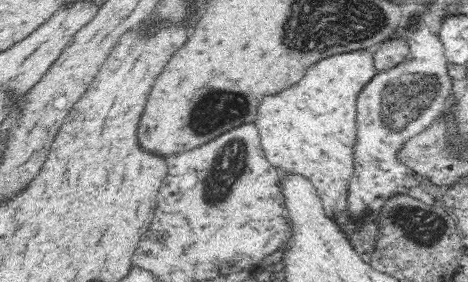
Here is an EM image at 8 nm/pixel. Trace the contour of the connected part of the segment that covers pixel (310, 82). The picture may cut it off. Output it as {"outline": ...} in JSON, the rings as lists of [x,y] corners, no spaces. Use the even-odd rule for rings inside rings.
{"outline":[[[373,49],[328,56],[312,64],[308,72],[284,92],[266,96],[258,110],[256,126],[262,134],[264,152],[274,166],[284,172],[304,174],[314,184],[320,184],[320,180],[334,184],[316,186],[330,217],[348,208],[348,182],[354,174],[354,146],[358,138],[356,104],[360,92],[377,72]]]}

